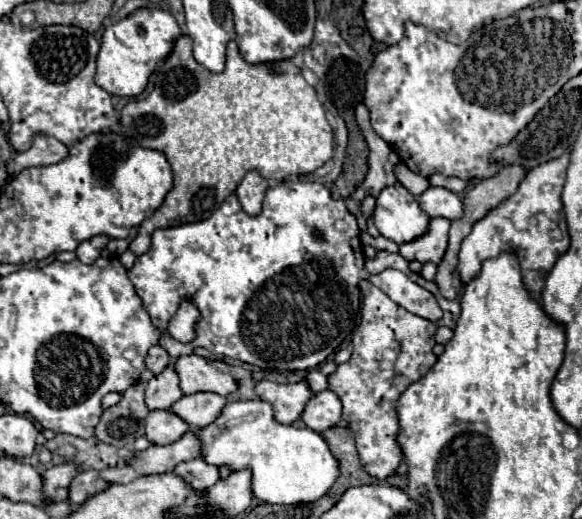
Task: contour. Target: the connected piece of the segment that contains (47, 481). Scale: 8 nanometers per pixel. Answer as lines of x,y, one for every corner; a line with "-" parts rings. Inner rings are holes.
61,463
51,469
43,469
43,491
47,491
47,501
65,501
67,499
67,487
71,479
79,473
75,463

